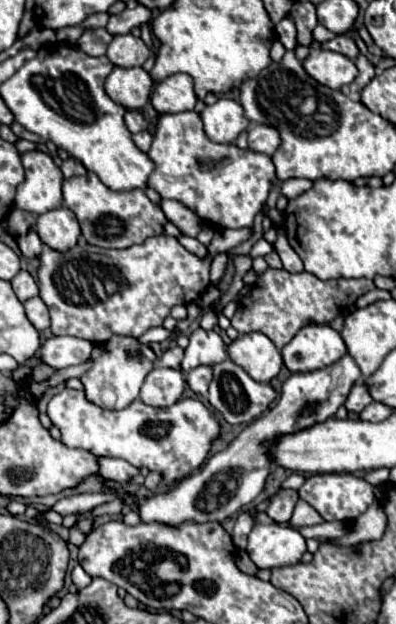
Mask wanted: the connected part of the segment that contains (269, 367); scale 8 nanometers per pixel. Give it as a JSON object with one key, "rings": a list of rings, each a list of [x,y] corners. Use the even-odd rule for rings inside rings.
{"rings":[[[244,333],[228,345],[228,357],[252,379],[268,383],[282,367],[282,355],[264,333]]]}

